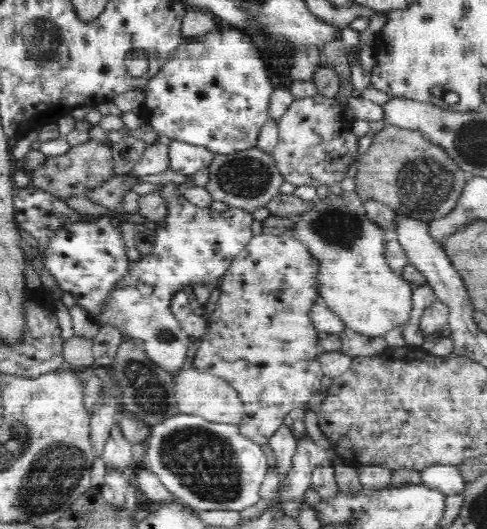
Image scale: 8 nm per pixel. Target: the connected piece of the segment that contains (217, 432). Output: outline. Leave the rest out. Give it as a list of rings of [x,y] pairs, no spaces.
[[[196,414],[170,416],[163,423],[150,427],[149,438],[145,441],[146,452],[143,464],[149,467],[167,490],[173,493],[185,505],[199,512],[202,510],[236,510],[241,511],[255,506],[261,496],[260,485],[267,474],[268,459],[260,445],[245,439],[239,425],[217,424],[205,420]]]

